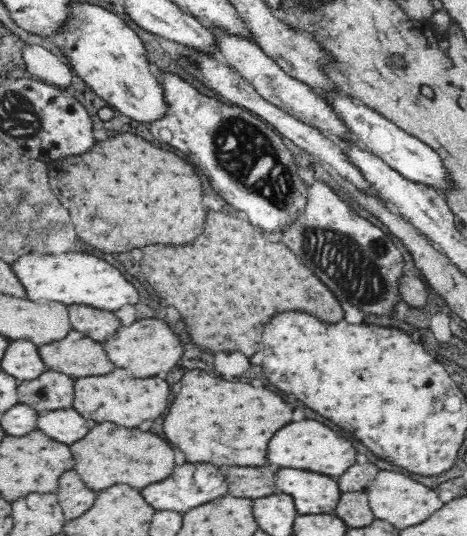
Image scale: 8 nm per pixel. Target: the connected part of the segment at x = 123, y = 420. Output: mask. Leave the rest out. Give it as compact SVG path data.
M114 369L108 375L98 377L82 377L74 379L74 409L92 421L112 421L124 427L138 427L148 419L160 417L168 409L170 387L166 381L158 377L150 379L136 379L130 377L124 369Z

